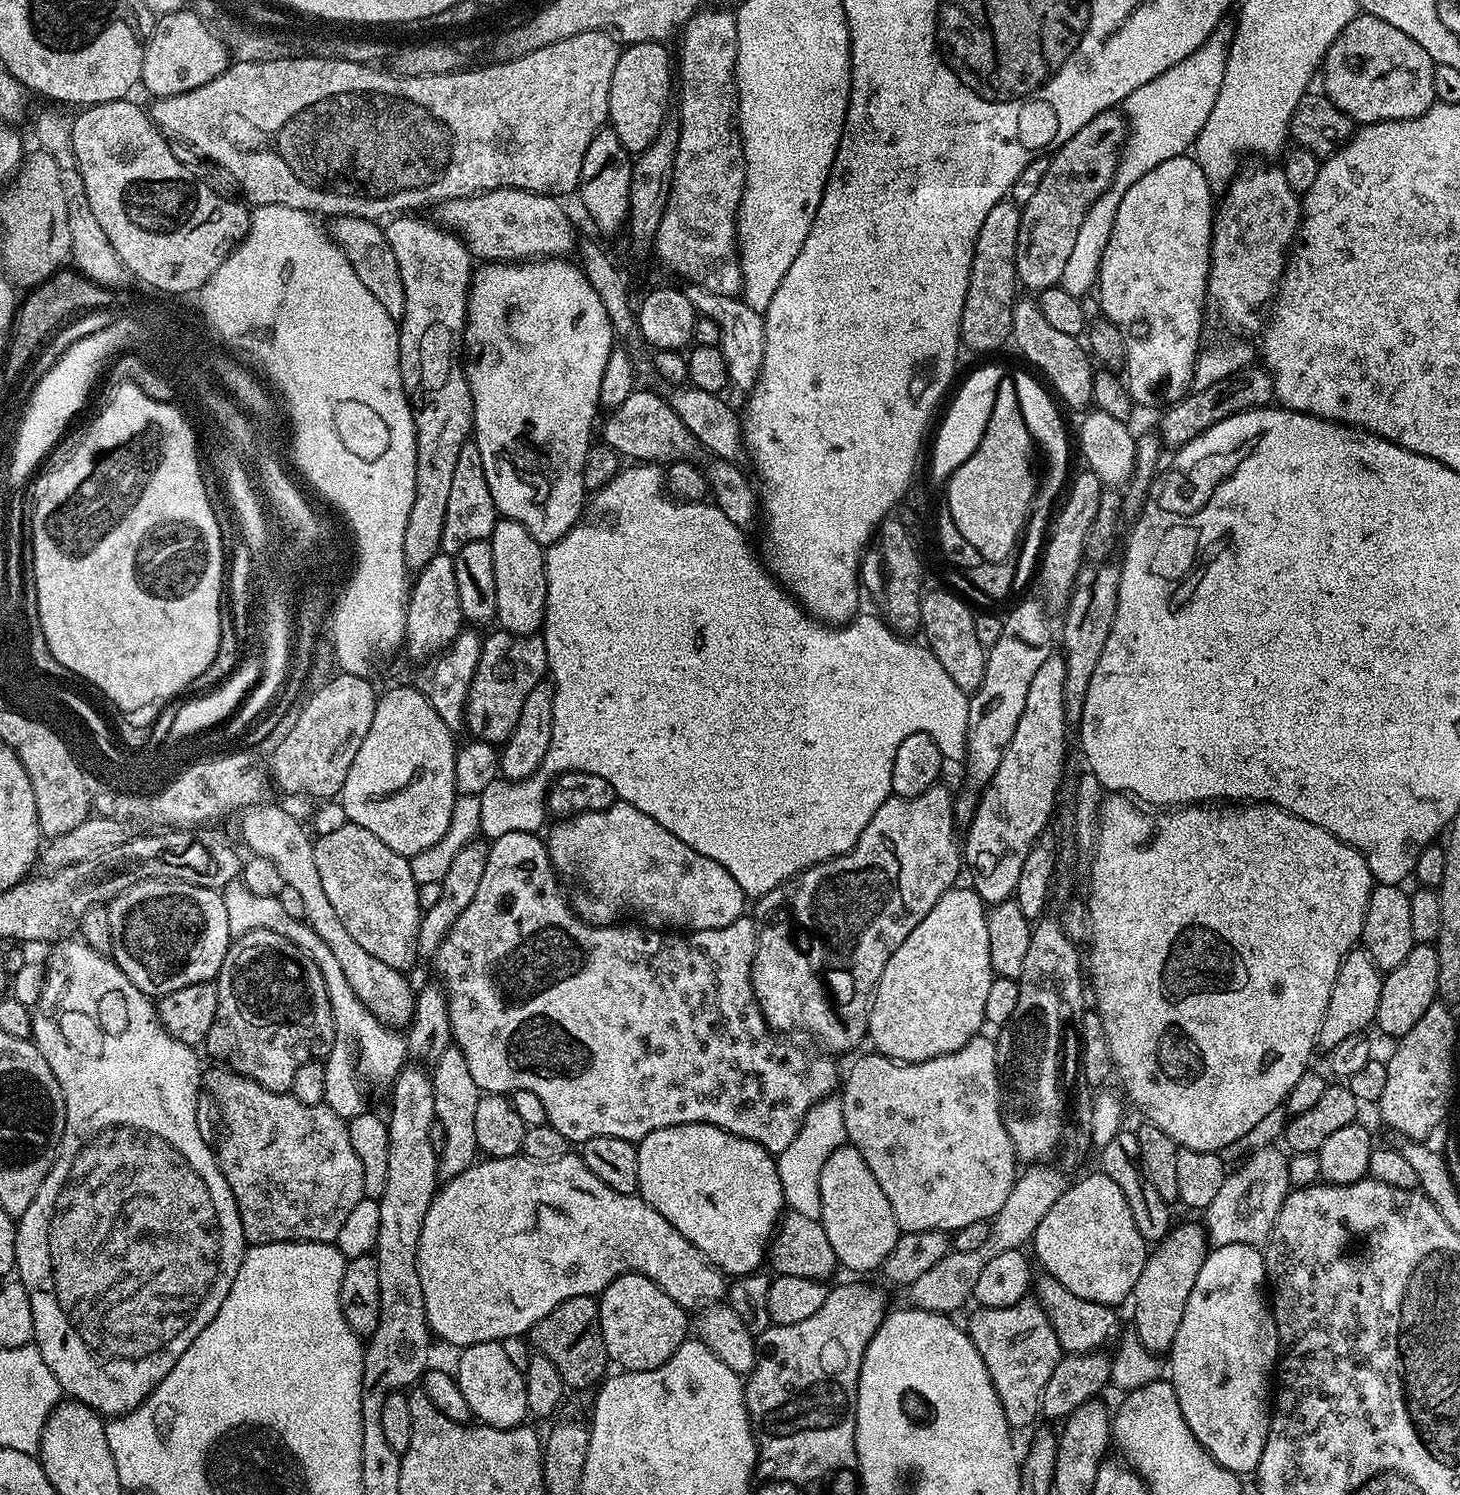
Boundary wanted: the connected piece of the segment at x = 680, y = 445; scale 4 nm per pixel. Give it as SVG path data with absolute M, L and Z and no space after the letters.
M643 390L634 391L630 394L630 398L626 398L626 402L622 402L622 406L611 409L611 411L605 416L608 417L604 420L604 436L602 436L603 443L615 448L621 457L626 458L626 456L629 456L629 461L695 461L697 459L696 455L701 455L702 449L700 443L694 438L694 434L690 434L690 430L686 430L682 418L678 418L678 414L674 414L674 410L668 404L667 399L665 399L663 395L659 396L656 392L643 392Z

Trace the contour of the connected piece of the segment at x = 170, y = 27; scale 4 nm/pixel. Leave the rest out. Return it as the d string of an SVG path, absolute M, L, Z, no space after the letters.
M191 10L169 12L161 15L152 25L152 37L144 47L140 84L152 98L186 94L218 78L218 74L227 70L229 63L228 49L195 12Z

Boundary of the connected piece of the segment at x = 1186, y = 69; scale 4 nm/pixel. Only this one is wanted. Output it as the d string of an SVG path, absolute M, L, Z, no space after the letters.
M1225 18L1221 20L1220 25L1210 34L1210 38L1206 38L1206 42L1202 42L1202 46L1198 50L1194 50L1194 54L1190 54L1190 58L1182 58L1182 62L1178 62L1178 66L1170 66L1170 70L1166 70L1166 74L1158 74L1158 78L1154 78L1154 82L1146 82L1146 86L1138 86L1138 90L1134 90L1134 94L1130 94L1124 100L1122 111L1128 122L1128 138L1124 141L1124 151L1120 153L1120 161L1116 167L1111 186L1093 202L1090 210L1086 210L1086 218L1082 218L1082 226L1078 229L1078 239L1074 241L1074 251L1070 253L1070 259L1067 260L1066 267L1062 269L1062 278L1058 285L1062 290L1066 290L1066 294L1074 294L1084 298L1087 297L1086 294L1091 288L1093 291L1097 287L1100 279L1102 254L1106 251L1106 242L1110 242L1110 230L1114 230L1114 218L1118 214L1118 202L1122 202L1122 194L1126 194L1126 190L1130 190L1130 186L1134 186L1134 182L1138 182L1138 178L1143 178L1146 174L1150 174L1150 170L1154 170L1154 166L1162 166L1162 162L1167 162L1170 158L1185 155L1195 145L1202 126L1206 126L1206 118L1210 118L1210 110L1214 110L1214 102L1218 102L1218 90L1222 90L1222 77L1226 75L1226 58L1232 45L1233 31L1234 24L1231 19Z

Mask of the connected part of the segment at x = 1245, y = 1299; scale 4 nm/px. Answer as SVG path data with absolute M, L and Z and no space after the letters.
M1250 1244L1213 1247L1198 1270L1178 1334L1172 1339L1170 1383L1186 1426L1226 1470L1252 1474L1262 1458L1272 1421L1270 1393L1279 1355L1280 1336L1266 1295L1263 1251Z

